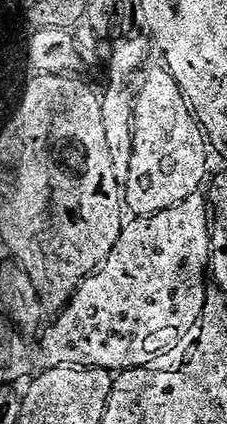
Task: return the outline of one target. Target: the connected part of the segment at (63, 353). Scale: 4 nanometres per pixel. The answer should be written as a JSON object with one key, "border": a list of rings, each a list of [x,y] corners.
{"border":[[[196,193],[185,197],[177,205],[169,205],[169,209],[161,209],[152,215],[137,215],[128,218],[124,222],[121,233],[117,241],[113,241],[113,249],[105,257],[105,261],[99,264],[97,270],[86,275],[80,281],[79,286],[71,298],[58,308],[55,320],[51,324],[48,322],[42,328],[43,335],[43,359],[44,364],[54,365],[56,367],[103,367],[112,373],[127,371],[131,367],[151,367],[158,361],[162,355],[167,355],[175,350],[188,335],[189,331],[198,326],[203,316],[203,306],[205,297],[209,290],[209,260],[211,258],[211,219],[209,218],[209,203],[206,198],[202,199],[202,194]]]}

